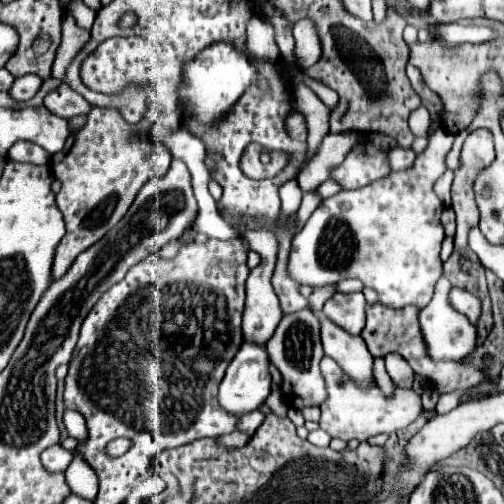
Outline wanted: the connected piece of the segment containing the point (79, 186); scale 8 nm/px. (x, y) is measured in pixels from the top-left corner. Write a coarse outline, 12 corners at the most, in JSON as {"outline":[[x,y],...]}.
{"outline":[[92,106],[50,158],[66,234],[52,280],[122,220],[172,156]]}

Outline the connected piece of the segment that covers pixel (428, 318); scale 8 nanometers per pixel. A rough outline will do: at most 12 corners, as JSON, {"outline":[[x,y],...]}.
{"outline":[[440,278],[418,314],[426,352],[436,362],[472,354],[476,328],[448,298]]}

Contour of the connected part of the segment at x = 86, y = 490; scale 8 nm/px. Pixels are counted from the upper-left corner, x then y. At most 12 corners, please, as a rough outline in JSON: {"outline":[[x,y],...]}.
{"outline":[[76,454],[64,476],[72,492],[96,498],[98,478]]}

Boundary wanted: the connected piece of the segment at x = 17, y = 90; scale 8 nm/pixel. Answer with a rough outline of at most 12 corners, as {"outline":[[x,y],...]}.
{"outline":[[36,74],[16,78],[10,94],[16,100],[30,100],[40,90]]}

